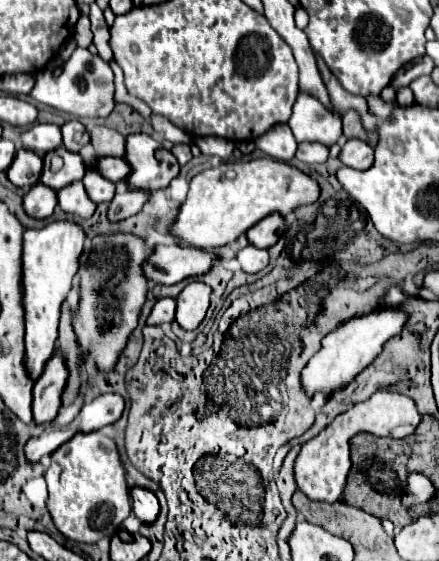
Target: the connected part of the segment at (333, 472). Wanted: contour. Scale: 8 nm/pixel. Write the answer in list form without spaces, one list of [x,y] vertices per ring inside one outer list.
[[[376,391],[368,401],[356,403],[346,413],[340,413],[320,435],[306,441],[296,459],[294,473],[298,489],[304,491],[314,501],[338,501],[350,469],[350,445],[348,441],[360,433],[372,433],[378,437],[408,437],[416,431],[422,415],[416,409],[416,403],[410,397],[392,391]]]

